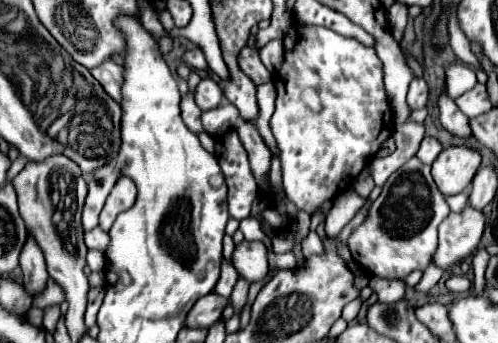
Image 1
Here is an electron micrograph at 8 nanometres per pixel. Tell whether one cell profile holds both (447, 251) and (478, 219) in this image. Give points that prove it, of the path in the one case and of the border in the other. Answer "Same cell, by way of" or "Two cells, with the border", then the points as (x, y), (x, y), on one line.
Same cell, by way of (464, 242)

